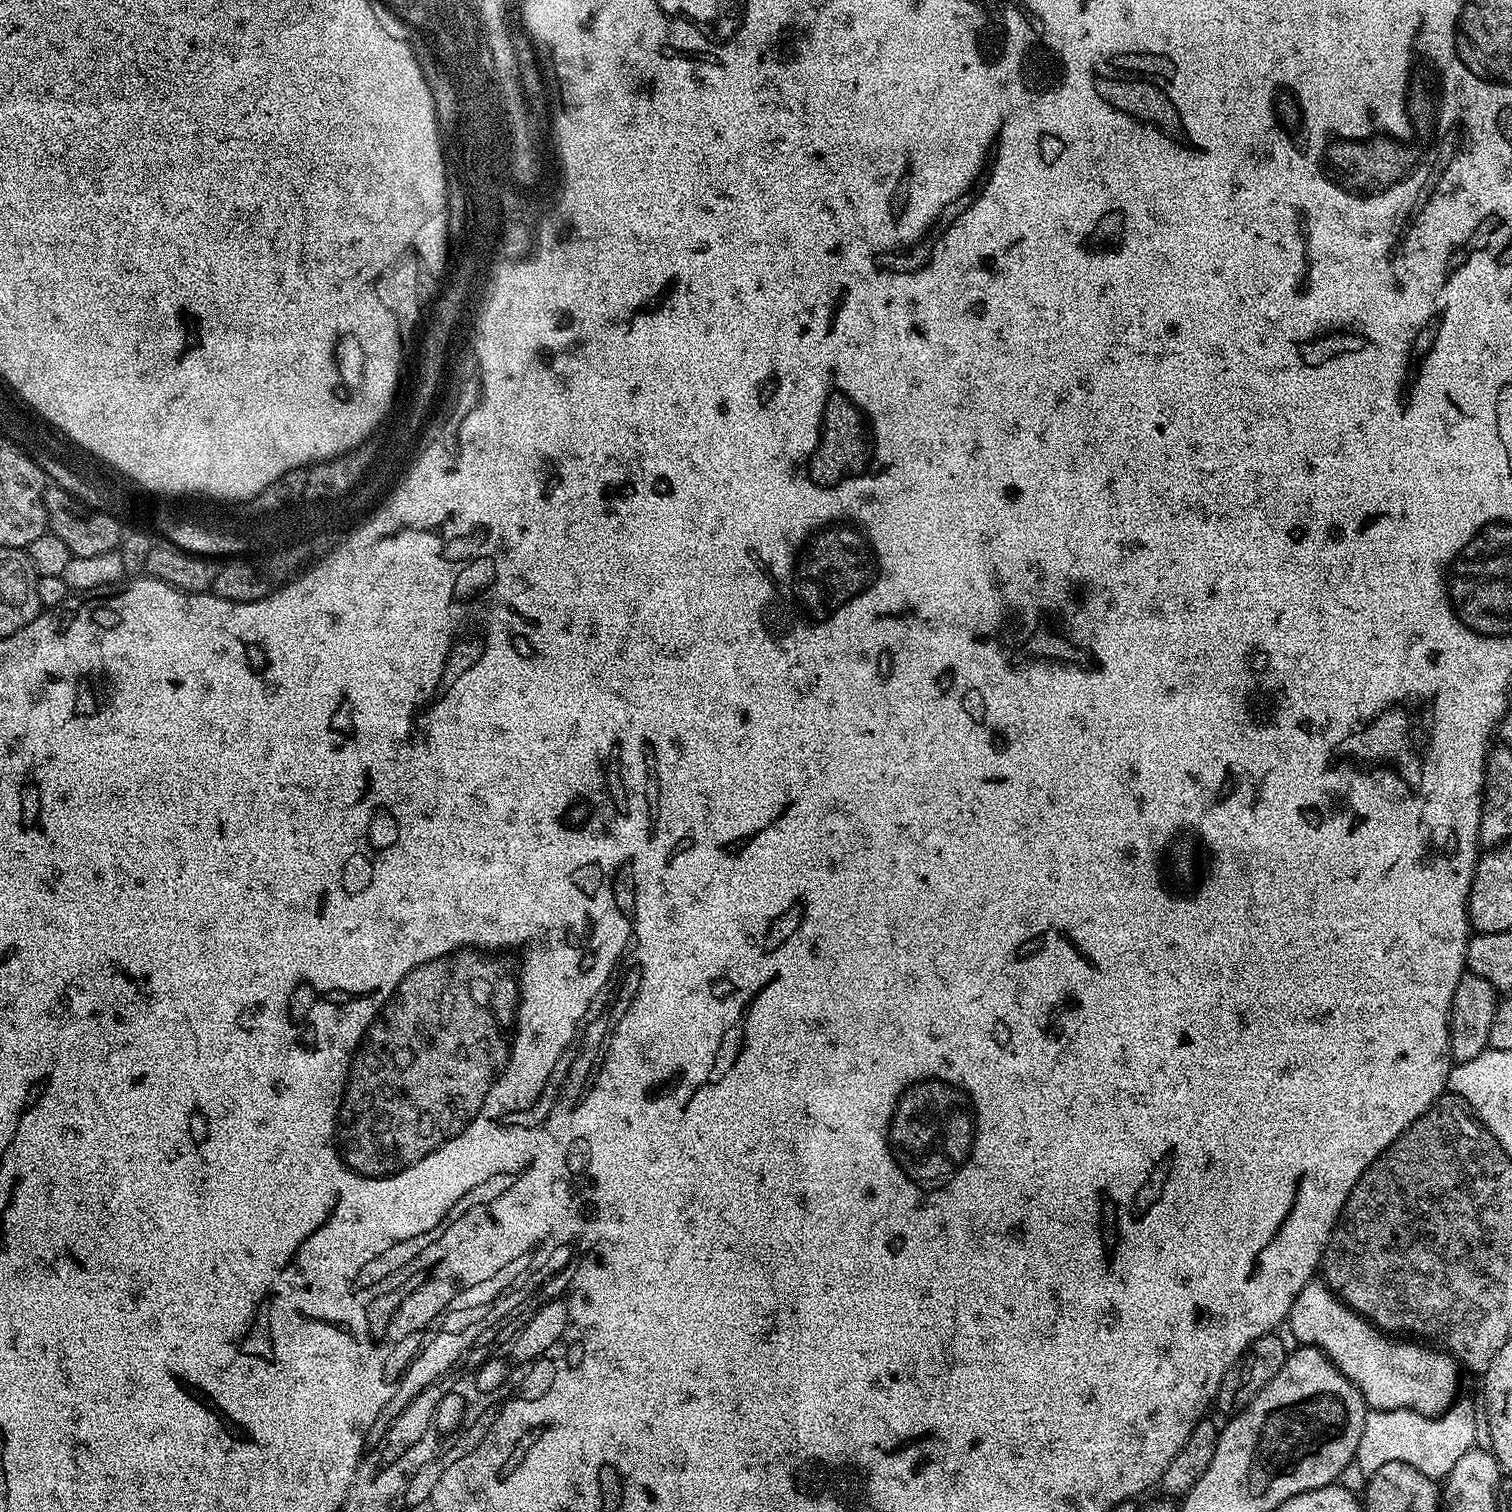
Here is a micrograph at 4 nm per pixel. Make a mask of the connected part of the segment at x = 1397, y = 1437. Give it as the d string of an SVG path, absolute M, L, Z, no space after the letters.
M1460 1398L1439 1416L1424 1416L1413 1408L1369 1411L1362 1426L1362 1438L1358 1442L1355 1462L1367 1477L1388 1462L1404 1462L1406 1466L1414 1466L1414 1470L1426 1474L1431 1480L1443 1481L1450 1474L1450 1470L1454 1470L1458 1458L1462 1458L1462 1454L1466 1454L1475 1445L1475 1409L1476 1404L1473 1401Z

